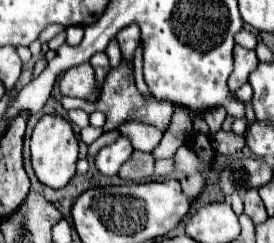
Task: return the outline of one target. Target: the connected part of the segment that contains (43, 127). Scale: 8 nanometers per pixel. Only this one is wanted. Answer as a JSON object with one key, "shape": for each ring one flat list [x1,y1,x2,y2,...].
{"shape":[[43,115,31,135,31,161,33,161,33,169,39,177,39,181,53,189,65,187,69,183,69,179,75,175,77,153,79,153,77,137,71,129,71,123,59,115]]}

